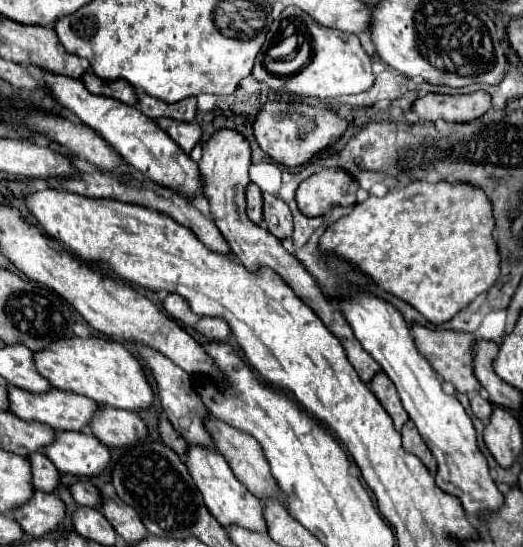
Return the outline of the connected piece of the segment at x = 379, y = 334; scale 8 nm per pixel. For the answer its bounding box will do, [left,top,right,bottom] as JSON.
[341,292,503,516]

